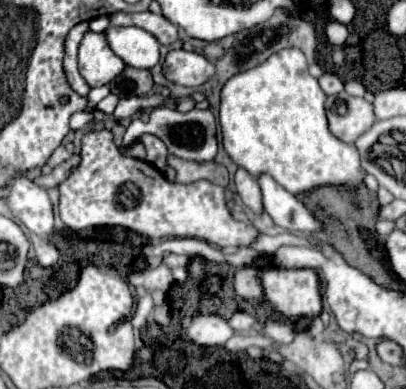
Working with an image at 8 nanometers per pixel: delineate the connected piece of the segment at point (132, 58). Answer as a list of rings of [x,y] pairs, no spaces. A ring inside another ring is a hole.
[[[110,26],[106,30],[106,40],[112,52],[120,56],[128,66],[152,68],[160,60],[158,40],[146,30],[140,30],[136,26],[126,26],[126,28]]]

